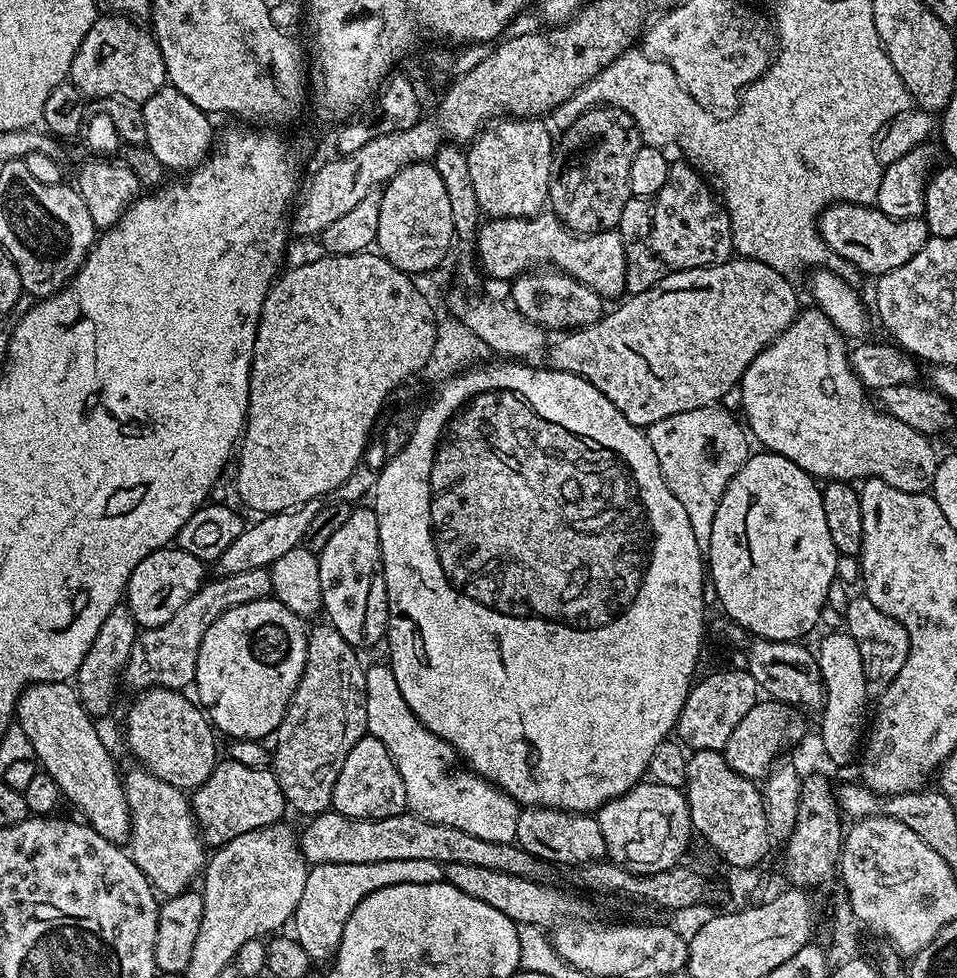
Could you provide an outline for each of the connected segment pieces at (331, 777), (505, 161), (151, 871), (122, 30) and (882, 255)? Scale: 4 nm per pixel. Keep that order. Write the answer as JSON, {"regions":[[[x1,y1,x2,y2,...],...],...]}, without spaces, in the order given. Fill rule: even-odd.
{"regions":[[[327,622,316,624,313,628,309,627,306,632,308,645,306,646,306,662,302,670,302,678,298,682,298,686,294,690,292,700,288,704,286,714,282,718,282,722,274,733,274,741,276,740,276,749,273,747,270,752,270,768,276,774,278,786,282,786,282,794,286,801,287,807,292,808,296,812,301,812,304,818,313,816,321,816,324,812,332,808,332,795,334,794,334,782,338,782,338,770,342,770,342,762,346,762,346,754,350,754,350,750,354,750,354,746,360,741,368,730,366,722,366,678,364,677,365,665,360,665,357,649,350,646,350,642,346,642,346,638,342,638,342,634,338,634,338,630,334,630,334,626]],[[500,118,495,122,489,123,481,131,475,140,471,141,467,149,468,161,470,162,470,179,474,181,474,195,478,197,478,206,485,217,495,218,505,216,508,220,522,220,529,216,537,216,539,212,545,211,548,204,548,191,550,190,550,178,552,177,552,165,554,163,554,136,548,133,549,125,540,118]],[[133,766,122,776,126,802,132,819,130,855,132,861,146,874,153,889,161,897,176,896,189,891,192,879,199,877,206,867,206,845,192,815,192,805,185,789,162,782,145,768]],[[100,14,94,26,90,26,86,38,82,38,78,54,74,54,70,81,84,98,93,96,97,102,119,98,143,105,166,87,168,71,155,36,143,23,130,16]],[[831,204,818,221,820,236,833,256,850,262,861,273,879,278,914,258,930,239,923,217,892,220,879,208,865,204]]]}

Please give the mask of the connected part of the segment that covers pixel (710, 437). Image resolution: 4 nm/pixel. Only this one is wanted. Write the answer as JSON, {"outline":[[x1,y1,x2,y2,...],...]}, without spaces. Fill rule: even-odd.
{"outline":[[719,404,671,415,646,430,648,441,657,455,663,480,686,510,690,526,694,529,695,542,703,556,709,552,714,515,717,514,722,494,752,450,745,427,737,420]]}

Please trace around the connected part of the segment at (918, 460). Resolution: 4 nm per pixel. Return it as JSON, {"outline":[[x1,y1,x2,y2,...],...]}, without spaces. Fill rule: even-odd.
{"outline":[[808,306,805,312,803,309,785,332,760,351,758,358,746,366,738,385,739,392,740,404,744,407,743,419,755,443,760,443,761,449,777,452,794,462,809,476,824,482,863,482,875,478,907,492,931,489,938,463,938,453,932,449,933,441,914,430,914,426,906,426,906,422,898,422,898,418,881,411,873,397,871,400,864,396,868,395,864,383,852,369,849,341,819,308]]}

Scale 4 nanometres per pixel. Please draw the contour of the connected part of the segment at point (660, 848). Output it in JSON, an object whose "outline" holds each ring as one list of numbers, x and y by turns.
{"outline":[[635,784,626,794,602,805,595,817,602,826,602,838,606,838,607,859,639,876,677,867,694,837,685,793,661,784]]}

